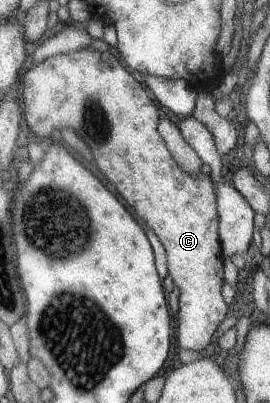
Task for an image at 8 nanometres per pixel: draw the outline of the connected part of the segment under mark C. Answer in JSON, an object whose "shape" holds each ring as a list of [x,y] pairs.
{"shape":[[[83,47],[69,54],[49,56],[29,68],[22,84],[23,114],[31,132],[40,139],[47,139],[51,138],[54,129],[59,132],[65,126],[73,128],[89,146],[99,172],[103,172],[113,190],[129,204],[141,222],[151,228],[153,236],[157,236],[165,250],[169,278],[179,288],[175,340],[180,349],[199,352],[205,348],[228,312],[221,296],[224,257],[218,238],[217,204],[210,176],[187,174],[177,166],[157,132],[157,106],[153,105],[152,97],[140,79],[133,78],[132,72],[121,66],[114,51],[98,52]]]}

